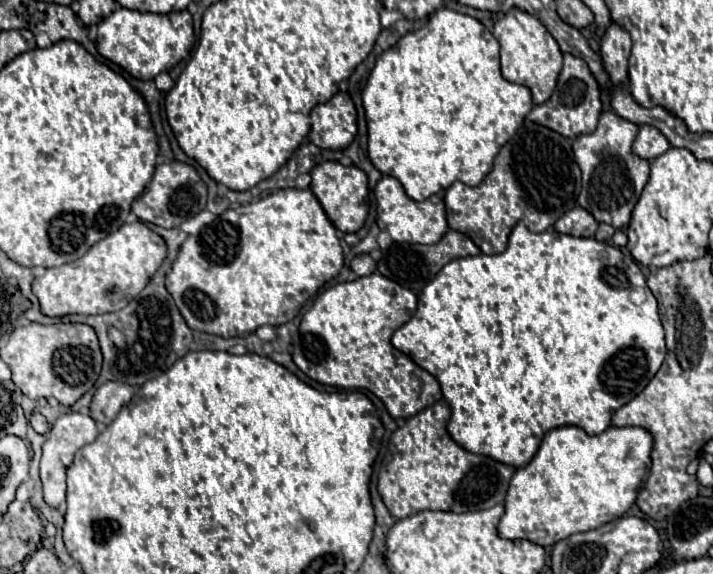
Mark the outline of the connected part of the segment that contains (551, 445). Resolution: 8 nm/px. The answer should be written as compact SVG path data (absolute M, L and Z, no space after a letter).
M562 426L550 430L530 464L514 472L506 492L498 534L506 540L530 540L538 546L554 546L572 534L588 532L600 528L606 522L612 522L614 518L620 518L634 504L636 494L642 488L646 466L650 466L650 450L652 436L638 426L610 426L598 436L588 436L578 426Z

